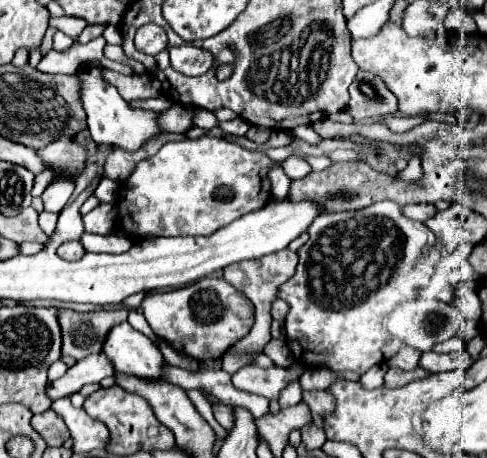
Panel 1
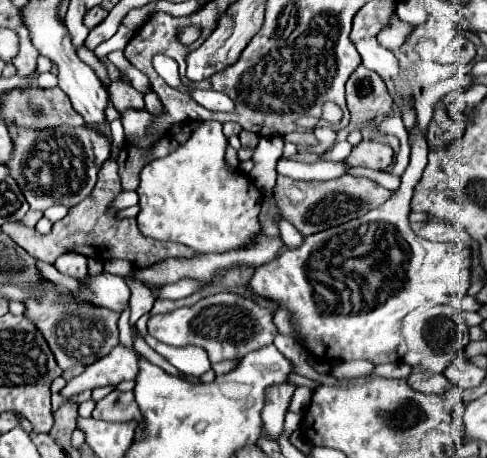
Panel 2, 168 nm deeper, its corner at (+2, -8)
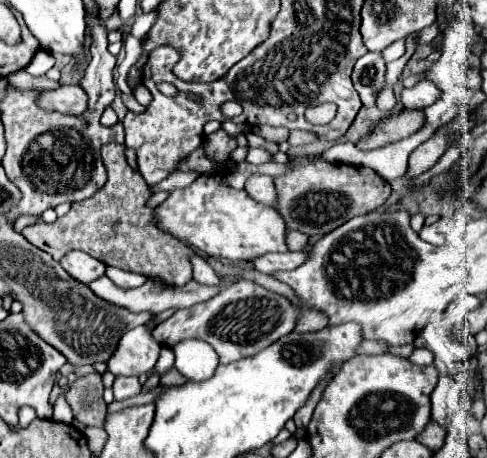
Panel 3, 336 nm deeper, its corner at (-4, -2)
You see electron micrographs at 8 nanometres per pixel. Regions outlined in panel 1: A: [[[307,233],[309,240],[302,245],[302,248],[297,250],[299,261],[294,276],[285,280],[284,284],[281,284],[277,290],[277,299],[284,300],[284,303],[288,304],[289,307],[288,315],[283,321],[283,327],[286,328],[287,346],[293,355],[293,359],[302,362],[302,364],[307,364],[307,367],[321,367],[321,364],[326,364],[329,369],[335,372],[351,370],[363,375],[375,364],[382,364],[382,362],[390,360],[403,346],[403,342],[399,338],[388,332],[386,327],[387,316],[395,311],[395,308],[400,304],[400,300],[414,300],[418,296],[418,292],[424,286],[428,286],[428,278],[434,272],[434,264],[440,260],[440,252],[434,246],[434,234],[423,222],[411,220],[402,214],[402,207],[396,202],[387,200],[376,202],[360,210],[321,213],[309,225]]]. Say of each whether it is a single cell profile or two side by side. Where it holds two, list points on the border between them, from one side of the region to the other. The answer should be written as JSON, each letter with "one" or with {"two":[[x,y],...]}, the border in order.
{"A":"one"}

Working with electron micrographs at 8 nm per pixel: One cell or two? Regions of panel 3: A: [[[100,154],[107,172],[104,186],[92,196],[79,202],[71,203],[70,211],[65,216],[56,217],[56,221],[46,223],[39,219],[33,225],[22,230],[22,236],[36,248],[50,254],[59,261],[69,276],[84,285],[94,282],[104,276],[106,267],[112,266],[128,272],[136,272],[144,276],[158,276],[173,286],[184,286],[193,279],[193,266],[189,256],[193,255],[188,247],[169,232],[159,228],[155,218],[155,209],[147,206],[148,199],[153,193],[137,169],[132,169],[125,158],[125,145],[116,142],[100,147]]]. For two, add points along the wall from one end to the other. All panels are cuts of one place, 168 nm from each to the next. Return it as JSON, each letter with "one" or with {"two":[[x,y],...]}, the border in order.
{"A":{"two":[[58,260],[69,251],[80,250],[92,255],[107,266]]}}

